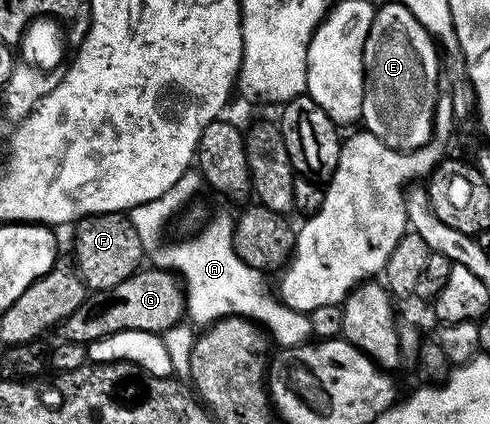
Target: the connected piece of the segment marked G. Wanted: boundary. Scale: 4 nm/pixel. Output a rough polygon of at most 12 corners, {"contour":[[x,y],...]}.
{"contour":[[147,265],[60,324],[86,344],[184,322],[172,272]]}

